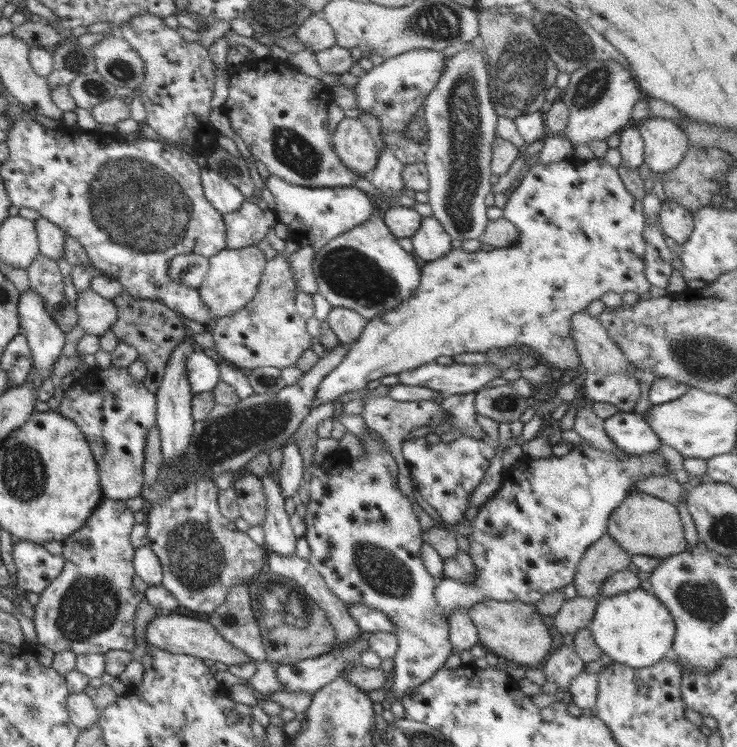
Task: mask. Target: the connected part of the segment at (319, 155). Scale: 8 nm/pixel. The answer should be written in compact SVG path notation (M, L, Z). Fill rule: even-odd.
M250 59L250 64L246 64L246 66L242 66L240 68L240 72L238 72L238 75L236 76L236 72L232 72L232 74L229 75L229 94L228 94L228 100L226 100L226 103L223 105L223 110L226 112L226 116L228 116L230 124L232 125L232 128L234 129L234 132L242 138L242 140L246 143L246 146L248 147L249 151L252 154L252 157L256 159L256 161L262 162L264 166L266 167L266 170L270 173L270 175L276 176L282 180L285 180L286 182L289 182L290 184L297 184L300 186L305 187L316 187L316 188L322 188L322 187L338 187L338 186L350 186L353 187L355 182L358 182L360 180L361 176L358 176L358 174L354 174L352 170L348 170L342 162L340 162L340 158L336 156L334 153L332 147L330 145L331 136L328 134L328 108L329 105L332 103L331 98L331 92L330 88L328 88L324 82L322 82L319 79L316 79L316 77L311 77L306 74L302 74L300 70L295 69L293 66L287 65L283 63L282 61L273 61L273 59L262 59L262 60L256 60L256 62L252 62L252 59Z

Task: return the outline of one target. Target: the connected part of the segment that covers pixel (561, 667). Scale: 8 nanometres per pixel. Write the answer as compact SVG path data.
M563 645L546 659L543 672L548 682L554 682L562 690L568 688L572 679L584 670L584 663L573 646Z

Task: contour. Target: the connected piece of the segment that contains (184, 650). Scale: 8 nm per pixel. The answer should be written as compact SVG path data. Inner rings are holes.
M176 612L162 614L154 617L145 630L145 642L152 647L164 650L168 653L184 654L194 656L199 659L210 659L214 662L223 662L230 665L241 665L246 663L256 663L254 660L234 647L232 643L224 640L212 624L208 621L188 617L187 615L179 615Z

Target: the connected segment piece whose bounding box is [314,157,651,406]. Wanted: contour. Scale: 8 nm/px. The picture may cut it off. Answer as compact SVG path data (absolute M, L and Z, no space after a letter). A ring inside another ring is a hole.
M596 157L594 160L588 161L575 161L569 158L548 165L537 163L536 165L526 167L517 181L516 189L509 194L508 201L502 212L506 220L516 225L519 232L518 240L512 246L494 247L490 251L479 249L478 251L471 252L464 249L453 249L436 260L428 261L421 268L420 284L408 301L404 301L396 309L383 312L380 316L367 321L361 336L352 343L342 362L332 372L329 372L319 384L314 406L326 402L336 402L338 396L342 396L342 394L367 388L366 385L371 380L381 380L381 378L389 374L398 374L399 372L418 368L423 364L434 363L438 356L454 357L466 352L486 352L496 348L508 348L509 346L528 348L532 352L538 353L544 362L550 362L550 364L554 364L554 366L560 369L577 370L576 367L581 364L581 360L574 339L571 337L572 315L577 312L587 311L587 307L592 301L602 299L602 296L606 292L610 292L610 290L620 295L624 294L624 292L636 292L640 295L649 290L651 284L645 275L644 255L646 251L643 239L645 216L642 201L636 200L626 190L617 169L608 164L604 157Z

